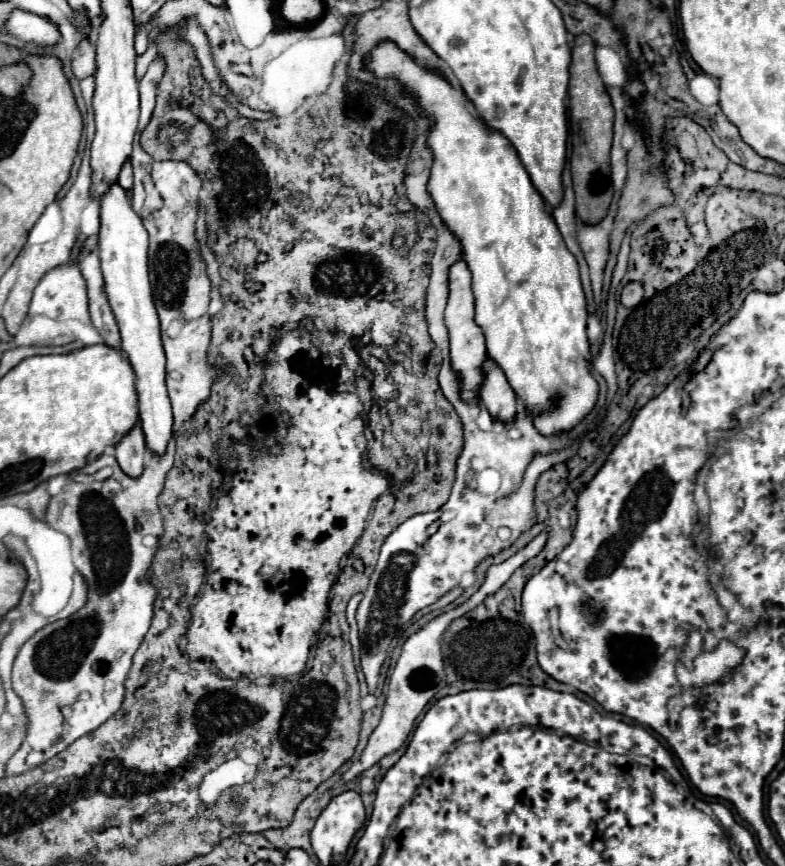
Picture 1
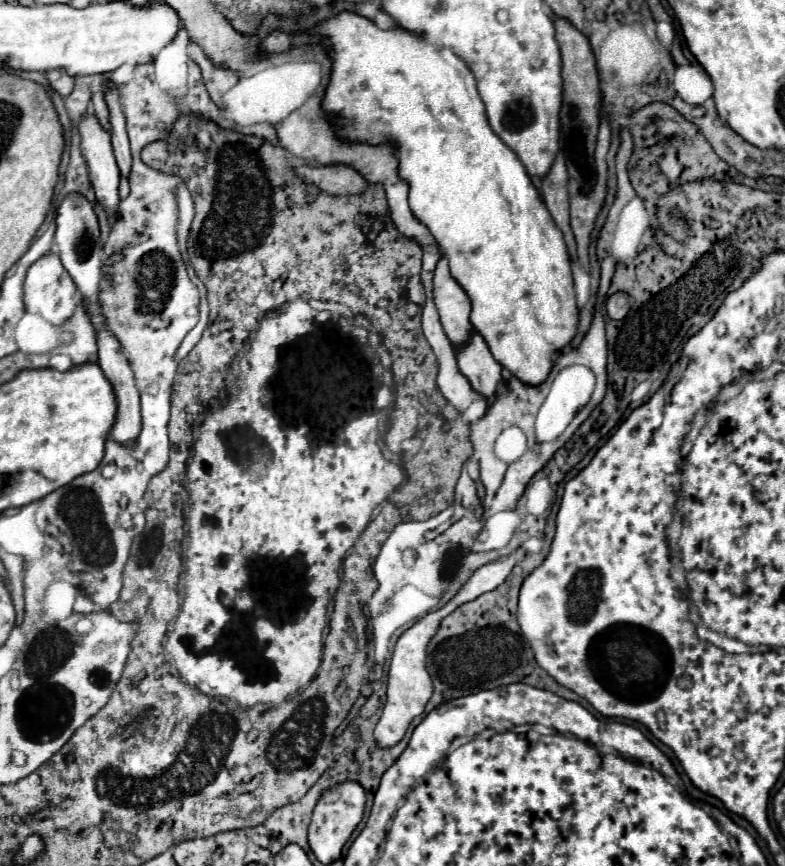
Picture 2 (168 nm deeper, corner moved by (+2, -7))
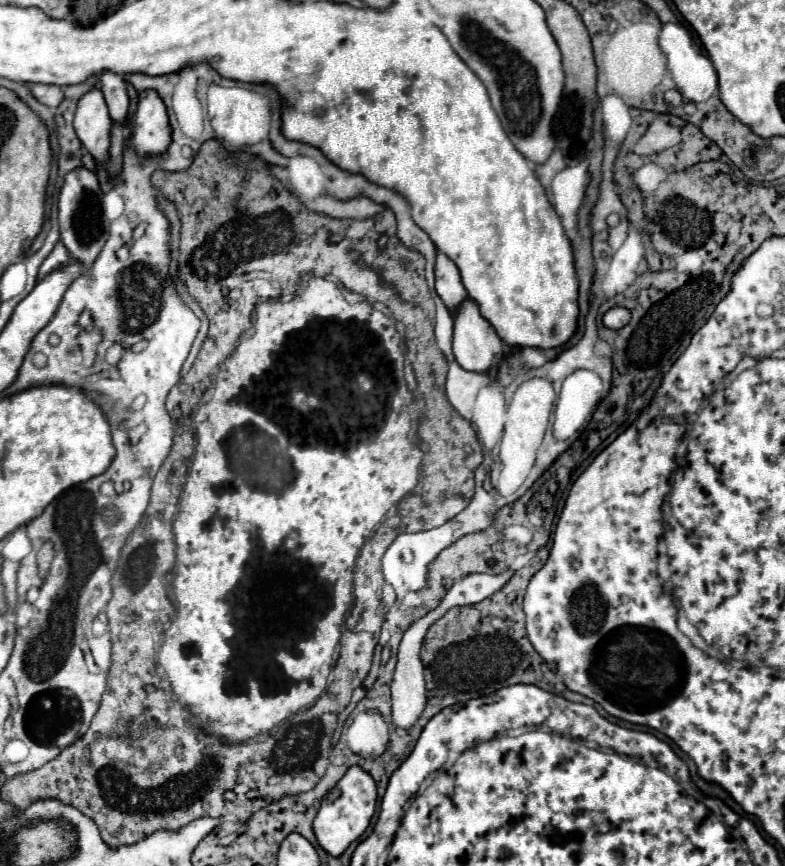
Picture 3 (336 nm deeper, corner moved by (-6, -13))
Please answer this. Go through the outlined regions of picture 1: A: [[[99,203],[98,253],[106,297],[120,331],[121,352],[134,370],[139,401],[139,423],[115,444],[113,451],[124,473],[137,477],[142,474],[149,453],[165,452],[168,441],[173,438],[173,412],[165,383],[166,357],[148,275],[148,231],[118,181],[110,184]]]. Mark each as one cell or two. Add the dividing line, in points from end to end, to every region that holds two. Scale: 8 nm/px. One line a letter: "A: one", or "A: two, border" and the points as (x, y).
A: two, border (139, 422), (144, 437), (149, 452)

